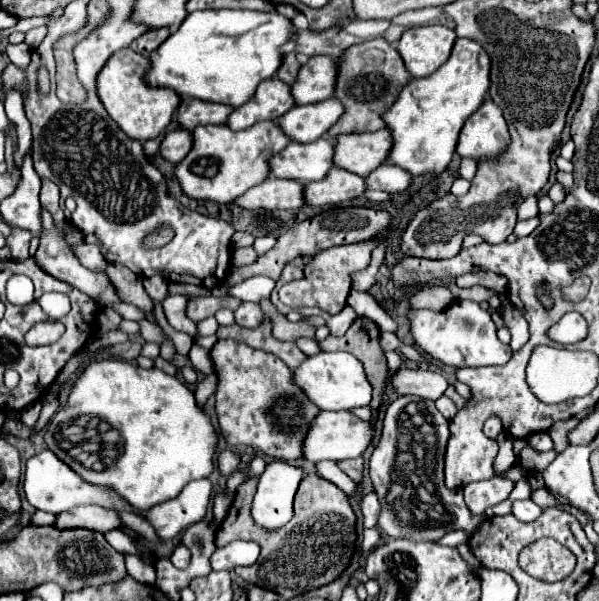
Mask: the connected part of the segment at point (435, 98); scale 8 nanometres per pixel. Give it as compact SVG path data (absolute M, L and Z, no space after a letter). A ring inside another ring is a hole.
M456 38L452 54L440 70L424 78L412 78L398 94L396 102L382 114L386 128L392 134L392 148L388 164L408 170L412 176L426 172L442 174L456 150L458 132L468 118L476 112L488 94L490 86L490 58L482 46L470 38Z

